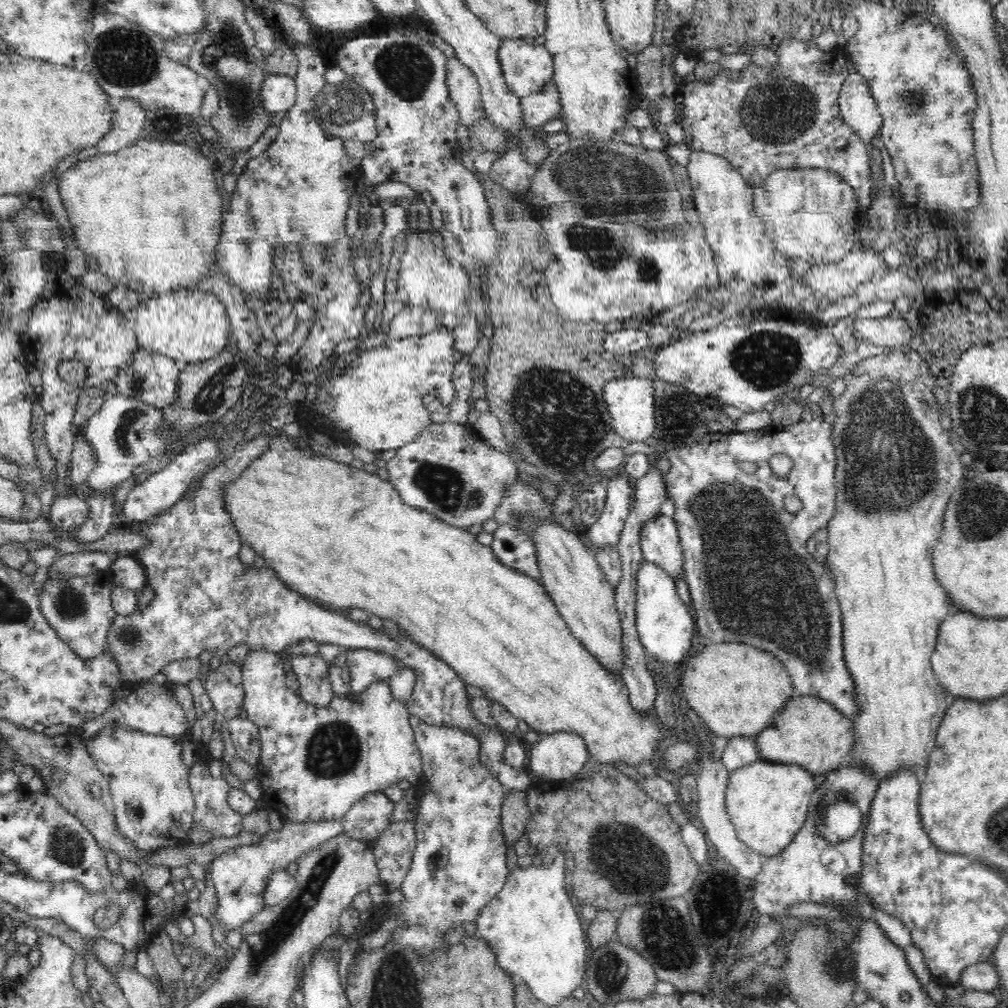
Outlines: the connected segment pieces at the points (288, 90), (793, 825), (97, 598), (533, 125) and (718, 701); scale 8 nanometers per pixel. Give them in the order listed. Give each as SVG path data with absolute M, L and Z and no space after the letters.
M266 75L260 87L260 105L266 114L288 113L296 103L297 91L295 80L291 77Z
M762 760L730 773L726 796L726 810L736 827L738 838L762 856L780 854L794 840L806 822L812 795L816 792L814 774L808 769L793 764L776 764Z
M110 567L94 574L72 578L53 578L49 572L46 582L38 588L42 616L57 632L59 639L85 660L100 656L108 648L108 632L116 618L111 604L116 586L112 576L113 571Z
M551 81L546 83L540 93L520 99L520 108L523 130L541 128L545 122L559 118L560 101L556 87Z
M707 642L703 649L681 672L685 705L694 709L716 736L727 739L758 736L794 694L784 664L768 652L740 643Z

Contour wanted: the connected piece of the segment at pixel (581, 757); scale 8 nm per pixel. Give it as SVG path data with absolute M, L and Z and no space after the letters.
M555 732L540 734L540 740L532 745L528 769L530 774L540 781L563 781L580 772L590 756L585 742L577 734L571 732Z

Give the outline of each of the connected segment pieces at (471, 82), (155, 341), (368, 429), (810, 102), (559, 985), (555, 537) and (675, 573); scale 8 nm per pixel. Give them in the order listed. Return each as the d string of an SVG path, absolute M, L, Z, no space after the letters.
M456 58L449 60L446 80L449 96L459 111L460 122L470 129L484 113L481 91L476 76Z
M184 286L172 294L152 296L133 310L136 312L134 334L137 350L148 350L173 360L180 372L190 364L200 364L216 358L230 344L230 325L224 305L209 292L201 292L198 286Z
M440 327L430 334L404 340L388 337L379 347L357 352L356 358L347 362L339 371L332 370L328 373L326 382L317 388L316 397L309 405L305 406L304 402L297 404L295 421L302 432L301 442L304 443L312 431L328 434L330 438L334 438L334 432L340 432L348 436L348 448L364 448L375 454L384 450L398 450L414 442L420 432L433 423L432 415L424 405L423 396L431 394L444 403L449 403L456 394L453 370L458 356L453 351L454 346L453 330Z
M793 37L785 39L776 54L779 66L774 70L762 69L754 64L741 72L727 69L720 77L709 82L683 84L675 98L676 120L683 126L684 143L690 149L723 156L752 189L760 188L778 170L820 169L830 172L854 189L856 200L864 212L871 206L875 186L872 183L870 162L864 142L852 127L846 124L839 110L839 99L844 81L848 78L848 59L842 44L822 52L814 41L802 43Z
M560 857L549 869L542 865L530 865L527 869L516 867L507 877L500 894L488 902L488 906L476 920L478 935L494 952L498 966L513 980L527 984L532 995L548 1007L556 1007L572 997L572 993L582 984L586 966L586 937L584 938L582 919L578 918L574 904L566 895L565 882L564 862Z
M530 510L512 513L512 523L518 523L516 527L526 532L526 537L532 541L532 545L536 545L535 557L540 568L539 582L544 586L570 632L589 652L593 653L593 656L597 657L602 665L606 665L612 671L618 671L621 675L622 629L615 603L615 590L606 581L595 554L585 546L584 540L576 532L566 530L562 524L548 518L541 520Z
M661 515L641 531L643 559L662 568L672 581L686 581L683 547L674 518Z

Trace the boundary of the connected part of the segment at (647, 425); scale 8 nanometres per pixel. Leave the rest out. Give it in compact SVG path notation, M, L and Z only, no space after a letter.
M620 378L603 386L603 399L613 420L619 439L629 442L645 441L655 432L655 404L653 381L647 378Z

